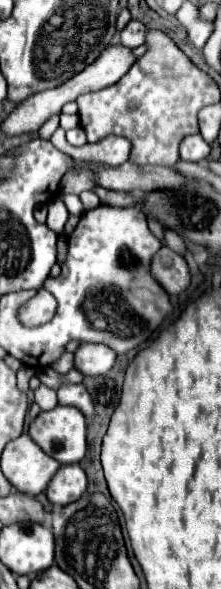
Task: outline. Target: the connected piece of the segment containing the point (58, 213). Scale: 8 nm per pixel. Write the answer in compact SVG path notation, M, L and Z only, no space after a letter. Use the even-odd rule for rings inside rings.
M54 198L54 200L50 202L50 210L48 210L48 220L46 220L46 224L48 224L48 228L52 228L54 232L62 234L68 216L70 216L70 214L68 214L64 202L62 202L60 198Z

